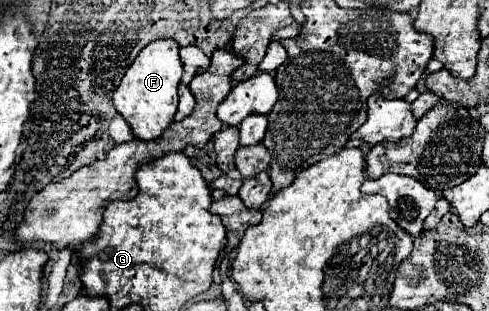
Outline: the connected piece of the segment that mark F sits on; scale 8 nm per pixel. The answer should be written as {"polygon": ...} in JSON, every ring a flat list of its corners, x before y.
{"polygon":[[161,38,147,44,135,62,127,68,119,88,113,92,115,110,129,122,135,138,155,140,173,122,177,110,177,88,183,76,179,44,171,38]]}

